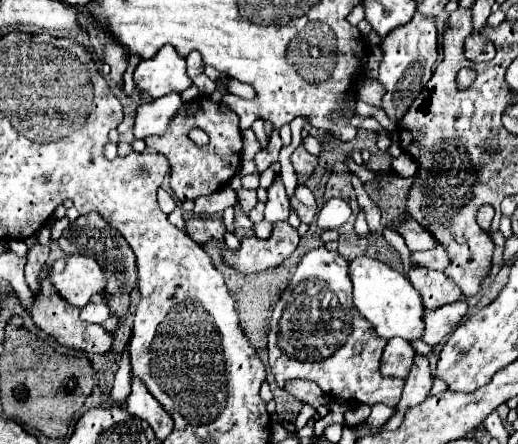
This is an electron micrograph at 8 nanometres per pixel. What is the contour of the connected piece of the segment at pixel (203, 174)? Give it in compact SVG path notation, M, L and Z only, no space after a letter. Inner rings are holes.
M205 96L185 102L171 118L167 132L163 136L147 138L145 144L169 160L169 166L171 166L169 184L179 202L197 200L199 196L221 190L239 172L239 166L241 166L243 138L239 130L239 116L231 112L225 104L213 102ZM191 128L201 128L209 136L209 144L197 146L195 142L191 142L187 136Z

